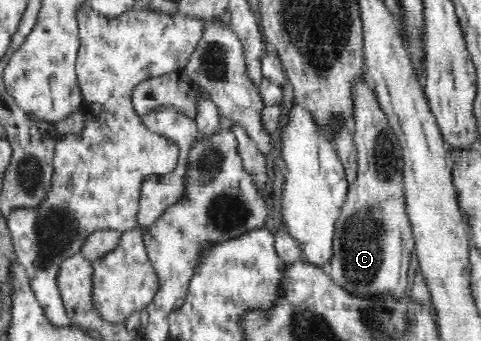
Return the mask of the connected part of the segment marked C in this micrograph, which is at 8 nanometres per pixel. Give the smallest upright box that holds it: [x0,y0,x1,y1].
[330,79,415,296]

